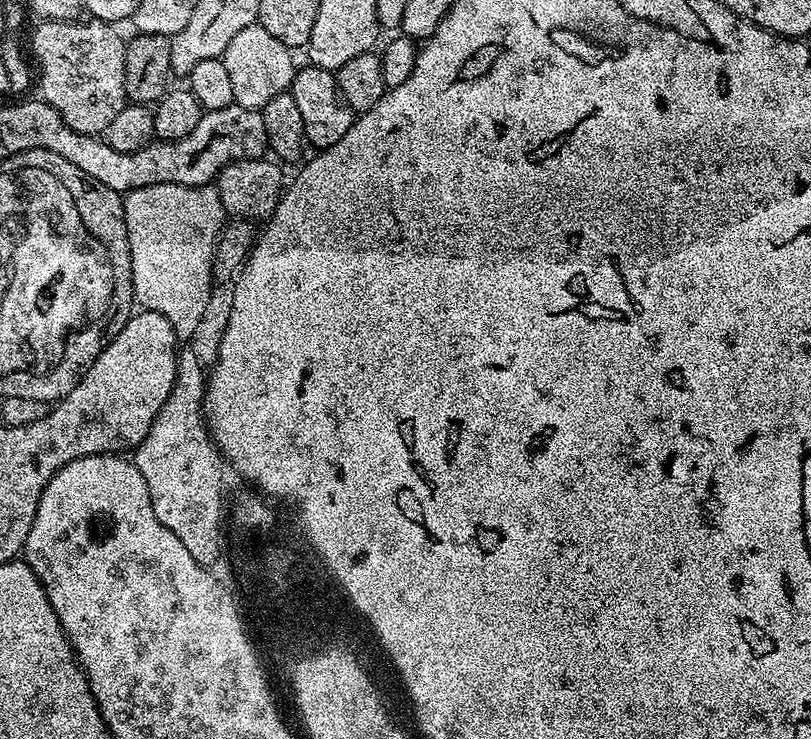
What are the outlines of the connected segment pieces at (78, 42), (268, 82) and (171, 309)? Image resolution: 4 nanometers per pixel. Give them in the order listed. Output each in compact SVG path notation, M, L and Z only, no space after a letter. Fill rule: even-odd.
M45 20L32 34L32 52L37 71L41 99L58 110L71 129L88 135L105 133L111 122L128 102L125 90L125 37L120 36L107 21Z
M258 22L246 27L226 46L221 56L233 83L234 101L237 104L261 110L274 96L287 91L296 74L295 56L291 49L274 35L267 33Z
M155 184L139 188L123 197L124 221L132 259L132 294L143 311L162 314L174 326L177 341L188 342L206 311L214 287L212 259L216 257L216 242L226 223L226 213L215 187L191 188L177 184Z

